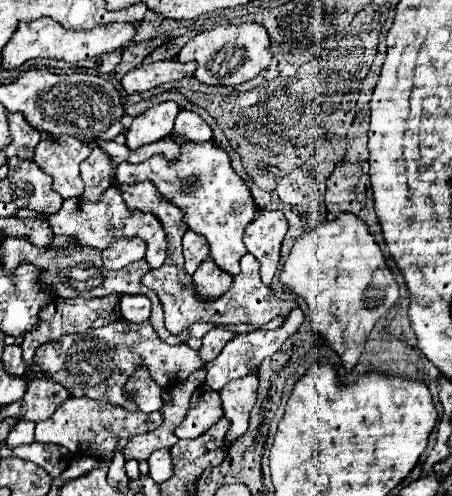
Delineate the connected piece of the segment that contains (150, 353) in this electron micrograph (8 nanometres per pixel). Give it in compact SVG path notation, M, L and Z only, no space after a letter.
M118 319L106 327L90 329L86 333L74 333L60 337L36 351L34 365L30 371L40 371L54 381L62 383L70 395L74 397L90 397L90 399L104 399L108 403L118 403L128 411L138 412L135 403L126 401L122 395L122 385L134 373L136 365L144 365L150 369L150 375L162 387L174 387L182 383L194 371L206 367L206 361L198 355L198 351L190 349L186 343L180 345L166 345L160 341L156 331L152 329L150 321L140 325L128 323L126 319Z

